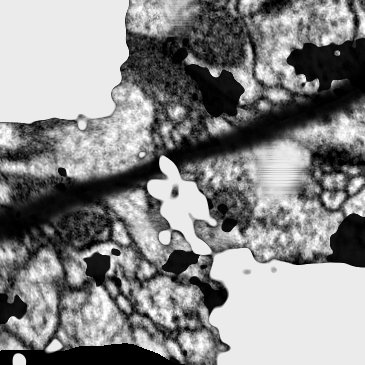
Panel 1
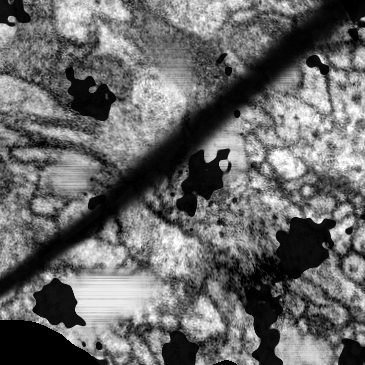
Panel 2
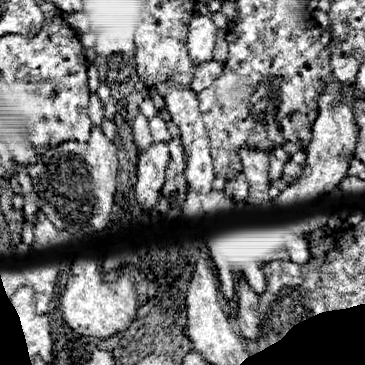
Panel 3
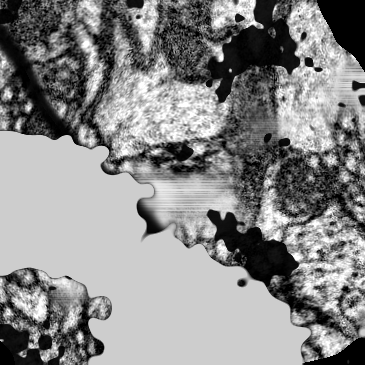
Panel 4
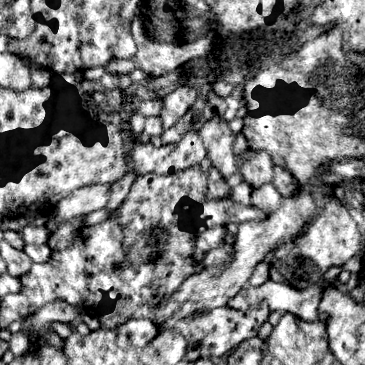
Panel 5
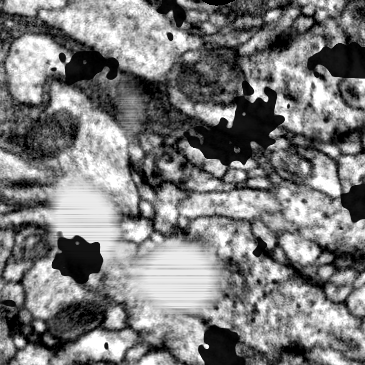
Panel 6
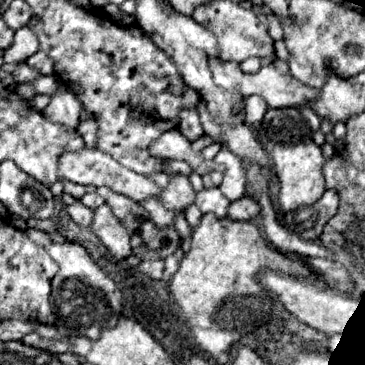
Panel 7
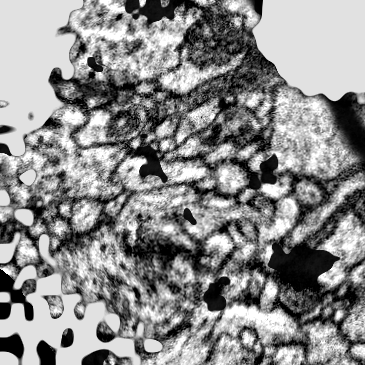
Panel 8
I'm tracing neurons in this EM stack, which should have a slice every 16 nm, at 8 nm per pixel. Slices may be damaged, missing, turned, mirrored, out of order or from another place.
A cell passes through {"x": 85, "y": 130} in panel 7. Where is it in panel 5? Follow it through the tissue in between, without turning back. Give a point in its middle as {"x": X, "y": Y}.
{"x": 122, "y": 188}

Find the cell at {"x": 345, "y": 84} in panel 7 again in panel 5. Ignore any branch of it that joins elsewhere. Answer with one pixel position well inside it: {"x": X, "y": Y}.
{"x": 356, "y": 339}

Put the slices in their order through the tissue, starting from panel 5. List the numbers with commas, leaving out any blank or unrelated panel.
5, 1, 3, 2, 6, 4, 7, 8

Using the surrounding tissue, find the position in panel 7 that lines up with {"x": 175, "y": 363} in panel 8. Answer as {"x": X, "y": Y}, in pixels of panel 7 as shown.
{"x": 184, "y": 30}

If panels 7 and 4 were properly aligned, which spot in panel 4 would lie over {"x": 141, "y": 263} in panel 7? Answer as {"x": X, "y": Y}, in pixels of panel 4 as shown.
{"x": 227, "y": 173}

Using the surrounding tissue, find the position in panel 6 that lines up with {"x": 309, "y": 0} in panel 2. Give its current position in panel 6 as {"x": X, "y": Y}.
{"x": 248, "y": 28}

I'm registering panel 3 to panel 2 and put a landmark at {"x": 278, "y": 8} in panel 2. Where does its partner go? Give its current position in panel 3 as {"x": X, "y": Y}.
{"x": 27, "y": 183}

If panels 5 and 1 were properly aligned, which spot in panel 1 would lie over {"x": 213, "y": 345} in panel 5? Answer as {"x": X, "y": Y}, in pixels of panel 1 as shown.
{"x": 175, "y": 318}

